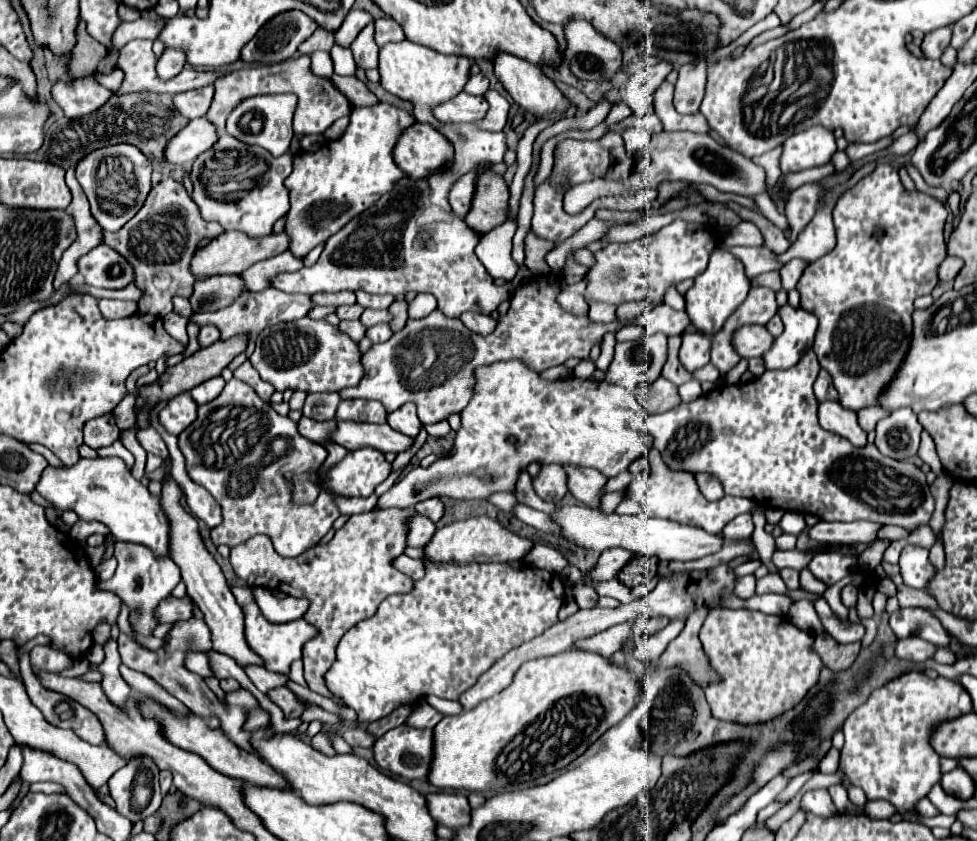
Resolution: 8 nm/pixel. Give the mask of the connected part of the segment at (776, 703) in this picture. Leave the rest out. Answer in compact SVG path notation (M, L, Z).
M748 609L710 611L700 631L700 643L710 659L710 665L722 677L722 683L710 685L704 691L712 715L720 721L730 721L740 725L766 723L794 709L806 697L806 693L818 683L822 671L822 659L812 649L814 635L794 627L784 615L769 615L762 611L748 611Z

